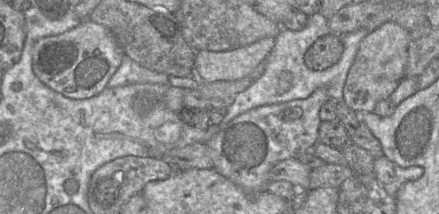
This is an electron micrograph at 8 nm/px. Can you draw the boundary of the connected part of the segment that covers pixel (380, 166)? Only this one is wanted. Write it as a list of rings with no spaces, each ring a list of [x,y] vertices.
[[[385,156],[377,157],[374,161],[373,176],[380,186],[394,198],[404,182],[418,179],[422,173],[422,167],[402,168]]]

